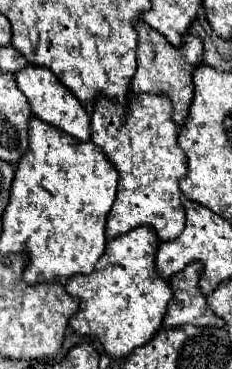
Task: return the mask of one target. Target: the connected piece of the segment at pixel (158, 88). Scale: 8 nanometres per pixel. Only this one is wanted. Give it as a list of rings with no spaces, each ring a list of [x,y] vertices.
[[[135,20],[135,28],[139,32],[137,44],[137,72],[131,80],[131,90],[137,94],[165,94],[173,102],[173,118],[179,128],[185,126],[189,118],[189,108],[193,102],[193,72],[199,64],[203,64],[203,42],[195,34],[183,36],[183,46],[171,46],[159,32],[151,30],[143,20]]]

